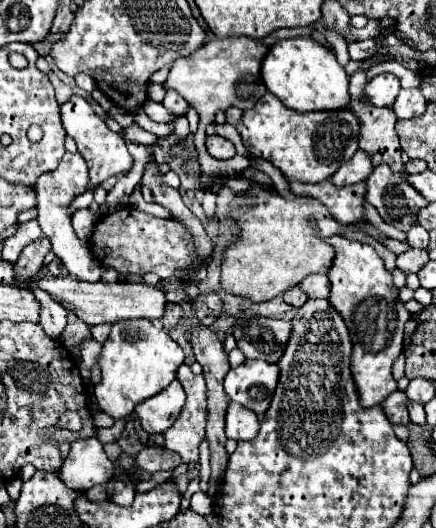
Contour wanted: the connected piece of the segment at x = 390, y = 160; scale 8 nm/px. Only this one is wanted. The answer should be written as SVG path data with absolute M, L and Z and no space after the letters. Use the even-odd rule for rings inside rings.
M358 70L349 78L349 93L351 96L350 109L360 117L360 149L368 151L370 157L372 157L372 165L382 165L386 163L392 171L402 171L404 165L400 161L400 143L398 143L398 135L394 131L394 125L396 125L396 115L392 113L390 107L370 107L361 101L363 89L367 83L366 70Z

